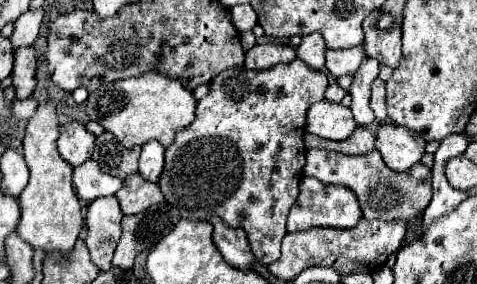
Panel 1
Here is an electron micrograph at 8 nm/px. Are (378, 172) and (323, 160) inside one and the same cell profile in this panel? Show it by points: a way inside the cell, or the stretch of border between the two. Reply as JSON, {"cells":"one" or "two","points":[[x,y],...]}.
{"cells":"one","points":[[359,168],[349,174],[329,179]]}

